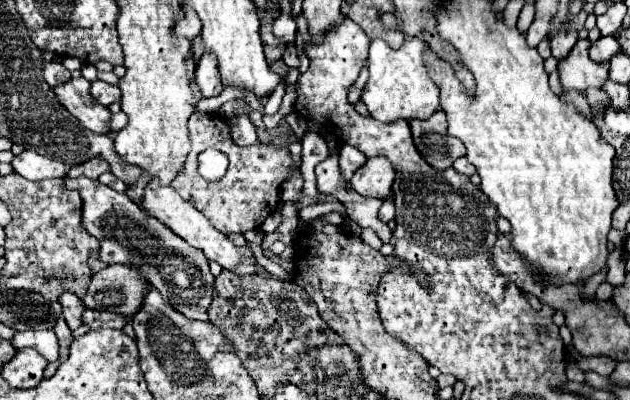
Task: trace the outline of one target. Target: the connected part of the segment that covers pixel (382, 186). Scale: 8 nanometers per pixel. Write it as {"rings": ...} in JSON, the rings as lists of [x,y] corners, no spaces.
{"rings":[[[378,156],[378,158],[368,158],[364,166],[360,166],[350,184],[360,196],[370,196],[370,198],[388,198],[394,182],[394,168],[388,158]]]}

